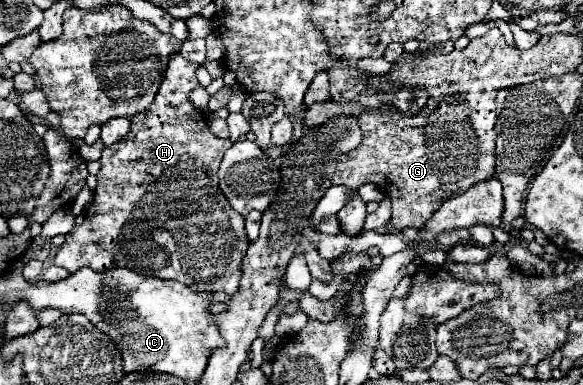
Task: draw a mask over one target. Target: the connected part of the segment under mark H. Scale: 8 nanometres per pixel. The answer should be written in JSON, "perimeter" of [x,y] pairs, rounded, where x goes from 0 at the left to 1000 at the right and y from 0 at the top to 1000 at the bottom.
{"perimeter":[[[293,138],[266,262],[256,283],[225,309],[225,335],[214,361],[177,387],[160,522],[142,548],[142,579],[111,610],[111,631],[91,673],[98,694],[111,694],[118,709],[139,694],[156,694],[163,704],[221,694],[242,714],[310,730],[334,756],[403,761],[427,621],[420,610],[417,564],[393,532],[372,475],[372,434],[396,382],[396,366],[362,351],[355,304],[324,262],[324,242],[341,221],[338,174],[338,164],[317,153],[310,138]]]}

